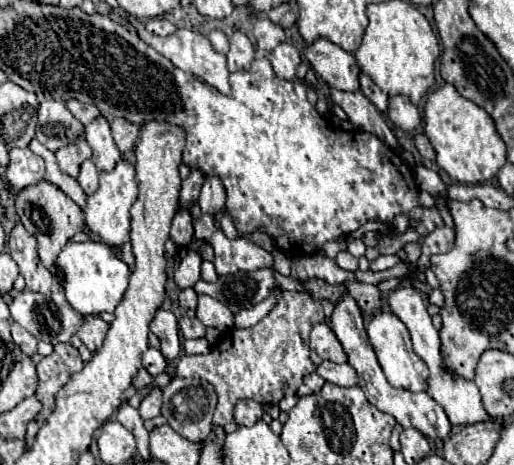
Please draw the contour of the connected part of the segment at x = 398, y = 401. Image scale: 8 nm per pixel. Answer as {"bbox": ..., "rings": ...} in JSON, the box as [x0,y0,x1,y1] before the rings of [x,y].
{"bbox":[330,293,450,439],"rings":[[[344,293],[340,297],[340,301],[334,305],[334,313],[330,317],[330,327],[336,333],[338,341],[342,343],[344,351],[346,351],[348,363],[360,375],[360,389],[366,393],[366,397],[372,405],[376,405],[380,411],[392,415],[402,427],[418,429],[428,439],[436,439],[436,437],[444,439],[450,433],[450,423],[448,423],[444,409],[428,393],[424,393],[424,391],[412,393],[412,391],[406,391],[406,389],[396,389],[386,381],[386,375],[384,375],[384,371],[382,371],[382,367],[376,359],[376,353],[374,353],[370,341],[368,341],[360,307],[356,305],[356,301],[348,293]]]}

